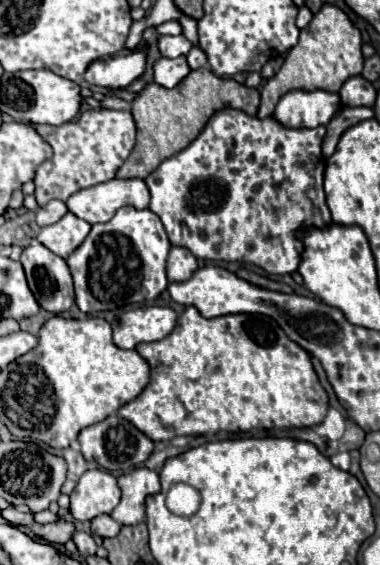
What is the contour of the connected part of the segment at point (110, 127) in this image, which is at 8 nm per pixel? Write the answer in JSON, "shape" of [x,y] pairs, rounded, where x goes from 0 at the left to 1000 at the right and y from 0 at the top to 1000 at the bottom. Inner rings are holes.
{"shape":[[[229,195],[203,212],[161,223],[92,223],[103,237],[134,255],[139,280],[118,283],[92,308],[92,350],[103,365],[129,354],[176,354],[213,333],[250,329],[303,315],[313,294],[334,283],[355,255],[355,216],[345,198],[324,195]]]}

